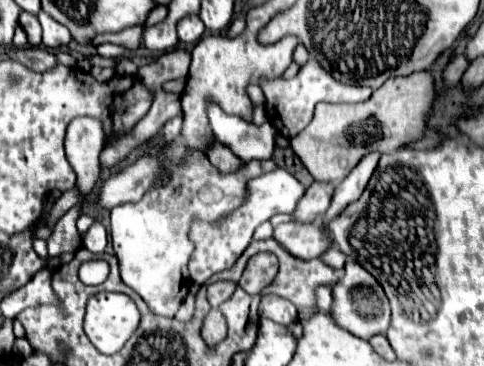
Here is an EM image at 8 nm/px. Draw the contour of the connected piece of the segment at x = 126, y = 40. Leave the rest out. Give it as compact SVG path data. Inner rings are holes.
M138 24L138 26L128 26L116 34L100 34L94 38L94 44L104 44L104 42L110 42L110 44L118 44L118 46L124 46L126 50L136 50L140 48L142 44L142 32L144 32L144 24Z

